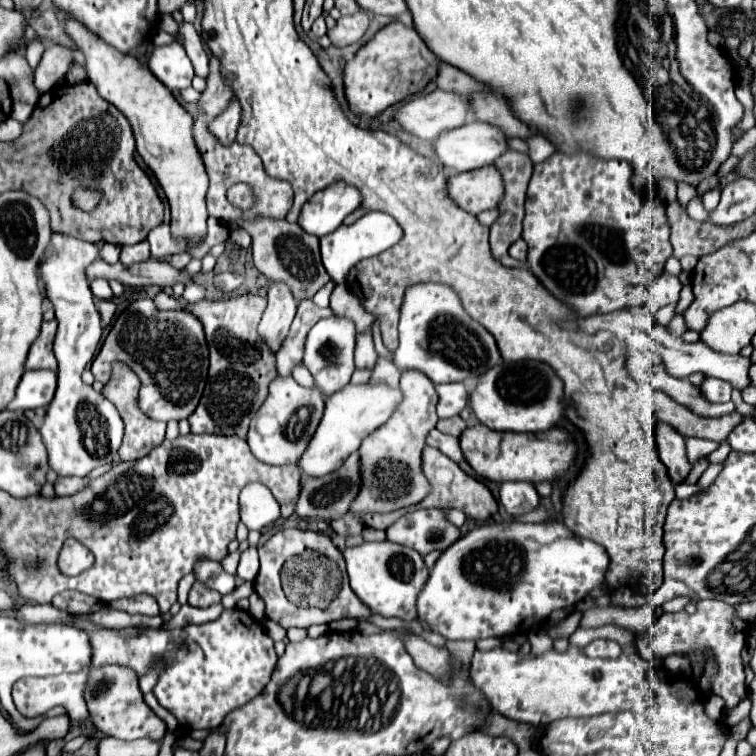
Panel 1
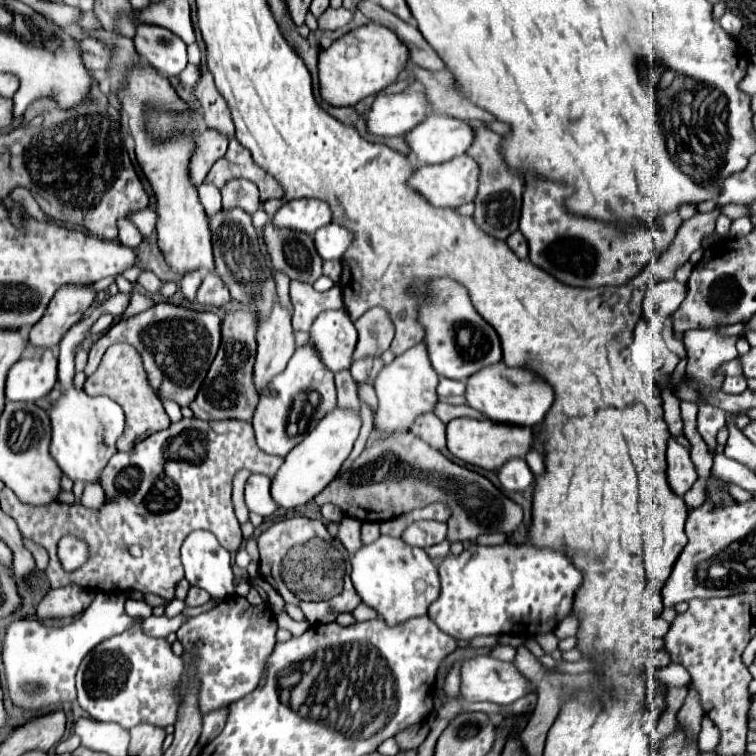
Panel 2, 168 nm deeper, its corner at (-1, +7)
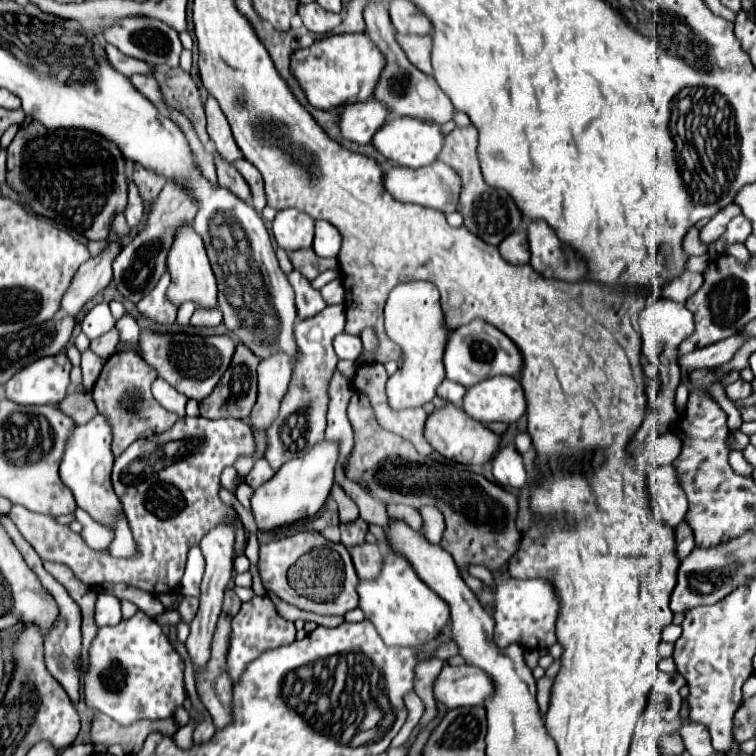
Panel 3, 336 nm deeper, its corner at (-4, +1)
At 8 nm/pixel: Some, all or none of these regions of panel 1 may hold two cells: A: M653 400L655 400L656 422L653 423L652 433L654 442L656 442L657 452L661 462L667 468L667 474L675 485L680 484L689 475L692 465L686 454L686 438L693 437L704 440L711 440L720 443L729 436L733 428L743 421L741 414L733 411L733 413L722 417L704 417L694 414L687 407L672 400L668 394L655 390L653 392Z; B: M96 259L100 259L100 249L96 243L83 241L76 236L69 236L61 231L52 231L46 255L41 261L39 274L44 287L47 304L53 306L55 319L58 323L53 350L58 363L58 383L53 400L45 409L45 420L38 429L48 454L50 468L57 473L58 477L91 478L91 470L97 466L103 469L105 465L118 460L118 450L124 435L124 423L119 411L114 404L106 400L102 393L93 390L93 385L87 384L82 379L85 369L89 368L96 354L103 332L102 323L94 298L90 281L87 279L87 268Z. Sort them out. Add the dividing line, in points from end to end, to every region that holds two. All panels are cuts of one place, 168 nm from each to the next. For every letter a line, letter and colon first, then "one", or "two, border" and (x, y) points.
A: two, border (657, 420), (662, 420), (672, 425), (685, 439)
B: one

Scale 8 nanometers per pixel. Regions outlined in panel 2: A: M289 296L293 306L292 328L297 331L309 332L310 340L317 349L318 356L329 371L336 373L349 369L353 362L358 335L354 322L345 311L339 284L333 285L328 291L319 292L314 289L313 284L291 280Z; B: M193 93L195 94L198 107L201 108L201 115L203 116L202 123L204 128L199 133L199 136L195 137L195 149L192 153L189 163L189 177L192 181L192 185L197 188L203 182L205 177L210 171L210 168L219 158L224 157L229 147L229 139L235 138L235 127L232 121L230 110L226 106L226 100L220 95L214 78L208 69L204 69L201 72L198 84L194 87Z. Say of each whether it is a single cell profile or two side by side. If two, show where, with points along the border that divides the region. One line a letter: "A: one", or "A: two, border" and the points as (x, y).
A: two, border (344, 309), (324, 310), (312, 322), (308, 329), (309, 331)
B: two, border (204, 127), (214, 128), (228, 140)

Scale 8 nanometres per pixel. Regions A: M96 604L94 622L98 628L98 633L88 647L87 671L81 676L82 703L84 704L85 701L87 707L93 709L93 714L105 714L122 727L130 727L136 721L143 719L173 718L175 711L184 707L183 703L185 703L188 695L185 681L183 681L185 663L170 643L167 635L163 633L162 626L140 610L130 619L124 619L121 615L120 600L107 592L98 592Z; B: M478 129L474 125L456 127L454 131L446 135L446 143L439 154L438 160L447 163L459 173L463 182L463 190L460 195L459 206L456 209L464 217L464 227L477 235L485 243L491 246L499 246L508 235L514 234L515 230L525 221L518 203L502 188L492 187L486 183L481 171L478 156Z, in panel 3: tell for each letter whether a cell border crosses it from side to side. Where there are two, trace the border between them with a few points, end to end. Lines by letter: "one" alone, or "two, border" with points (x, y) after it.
A: two, border (123, 618), (115, 626), (102, 626), (98, 628)
B: one

